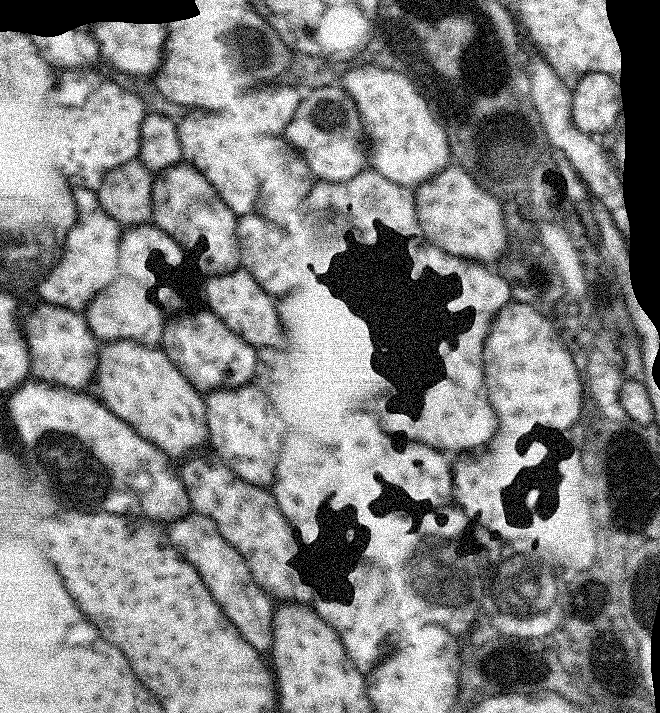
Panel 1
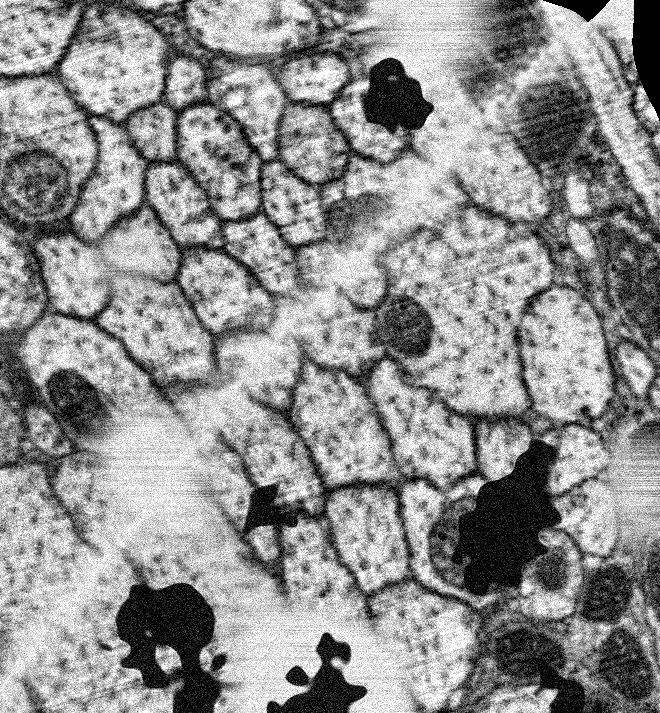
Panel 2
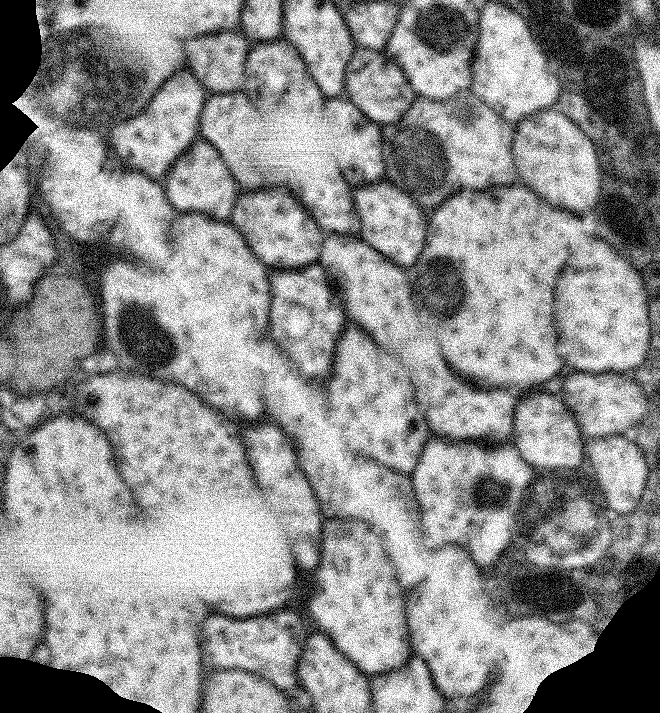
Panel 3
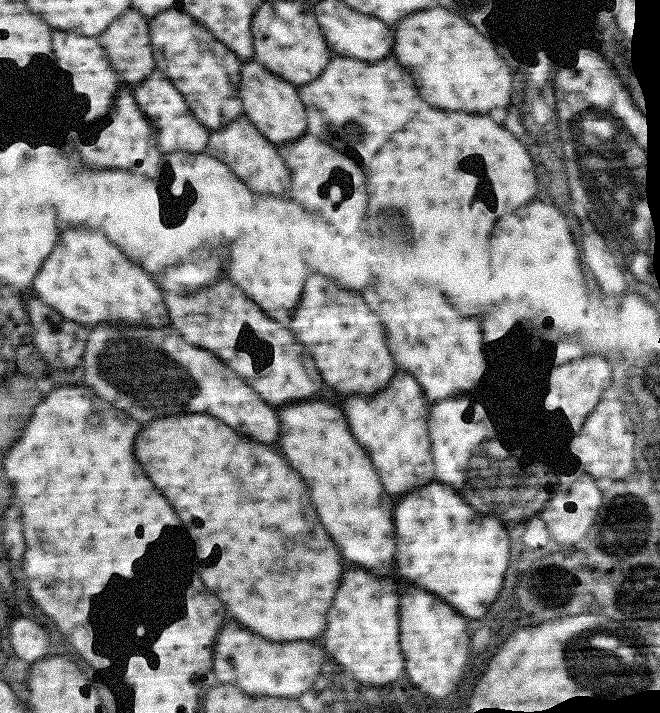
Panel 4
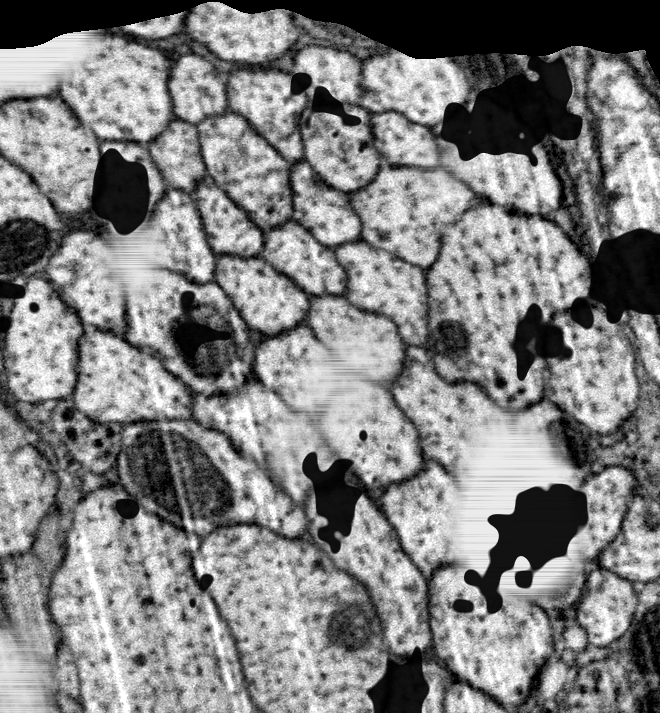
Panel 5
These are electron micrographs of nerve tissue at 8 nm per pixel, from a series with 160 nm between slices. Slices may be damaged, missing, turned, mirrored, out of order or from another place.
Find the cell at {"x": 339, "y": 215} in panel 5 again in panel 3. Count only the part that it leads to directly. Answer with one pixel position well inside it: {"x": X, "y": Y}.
{"x": 354, "y": 141}

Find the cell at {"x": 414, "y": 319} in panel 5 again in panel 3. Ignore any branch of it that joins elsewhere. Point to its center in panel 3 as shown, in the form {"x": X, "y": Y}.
{"x": 392, "y": 224}

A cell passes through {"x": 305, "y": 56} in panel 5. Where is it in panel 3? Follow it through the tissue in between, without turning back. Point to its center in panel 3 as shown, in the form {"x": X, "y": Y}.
{"x": 371, "y": 24}

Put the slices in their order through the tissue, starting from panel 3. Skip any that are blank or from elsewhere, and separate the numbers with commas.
3, 1, 2, 4, 5

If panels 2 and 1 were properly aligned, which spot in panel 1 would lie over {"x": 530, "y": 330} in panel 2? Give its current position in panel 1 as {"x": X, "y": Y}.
{"x": 489, "y": 342}

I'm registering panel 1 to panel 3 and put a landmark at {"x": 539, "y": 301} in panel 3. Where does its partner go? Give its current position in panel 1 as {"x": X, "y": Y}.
{"x": 471, "y": 379}

